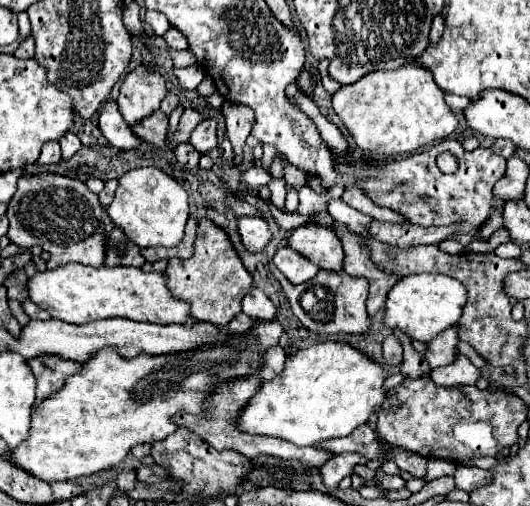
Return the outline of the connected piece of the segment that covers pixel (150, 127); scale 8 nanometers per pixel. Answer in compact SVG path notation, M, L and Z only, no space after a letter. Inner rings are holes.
M161 110L153 112L143 122L137 122L131 130L139 140L145 140L159 150L167 146L167 116Z

